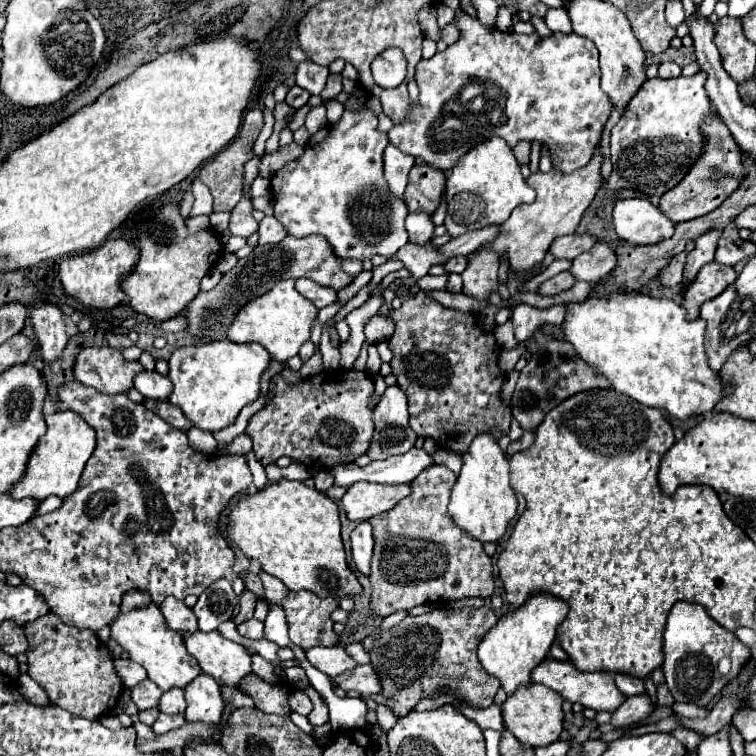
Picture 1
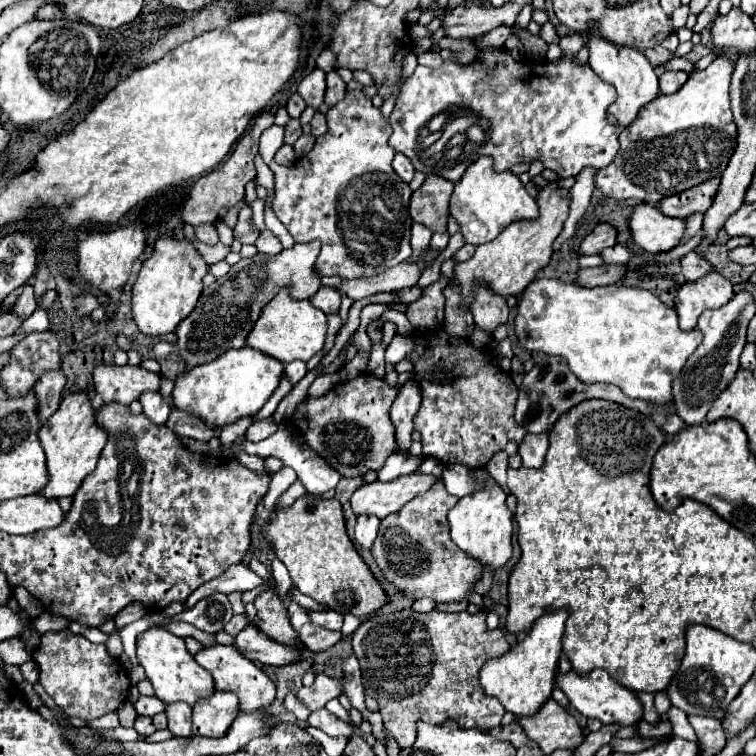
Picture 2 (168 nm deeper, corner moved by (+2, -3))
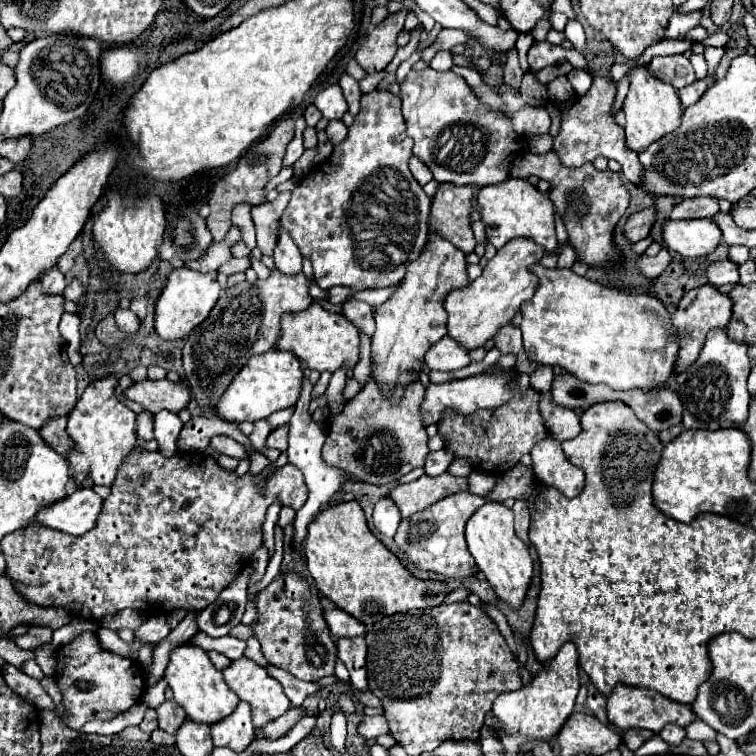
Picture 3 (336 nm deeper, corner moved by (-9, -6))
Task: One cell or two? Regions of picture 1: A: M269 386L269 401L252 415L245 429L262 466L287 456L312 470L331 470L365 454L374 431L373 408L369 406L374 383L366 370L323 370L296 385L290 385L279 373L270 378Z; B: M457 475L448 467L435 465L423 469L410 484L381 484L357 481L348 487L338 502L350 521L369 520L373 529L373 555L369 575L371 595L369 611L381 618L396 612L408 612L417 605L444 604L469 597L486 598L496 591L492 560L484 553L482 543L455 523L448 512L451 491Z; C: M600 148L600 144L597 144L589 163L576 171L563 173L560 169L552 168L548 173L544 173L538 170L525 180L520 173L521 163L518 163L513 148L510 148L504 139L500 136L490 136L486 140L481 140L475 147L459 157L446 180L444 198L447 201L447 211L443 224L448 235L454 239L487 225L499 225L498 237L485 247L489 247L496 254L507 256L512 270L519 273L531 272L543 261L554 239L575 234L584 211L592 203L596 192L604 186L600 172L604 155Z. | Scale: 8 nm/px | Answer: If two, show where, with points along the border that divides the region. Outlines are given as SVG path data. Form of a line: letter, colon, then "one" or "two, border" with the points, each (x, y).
A: one
B: two, border (409, 484), (408, 493), (405, 496), (387, 510), (376, 514), (369, 520)
C: two, border (526, 180), (535, 192), (533, 200), (528, 203), (519, 204), (500, 226)

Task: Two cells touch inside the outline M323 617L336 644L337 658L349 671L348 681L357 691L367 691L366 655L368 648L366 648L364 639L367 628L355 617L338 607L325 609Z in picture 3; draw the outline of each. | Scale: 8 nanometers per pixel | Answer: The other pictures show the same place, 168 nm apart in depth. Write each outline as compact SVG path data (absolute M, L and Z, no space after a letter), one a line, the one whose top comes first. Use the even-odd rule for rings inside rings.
M333 607L333 609L325 609L323 617L327 622L329 632L333 639L338 637L354 638L357 636L364 636L367 630L363 623L357 621L346 611Z
M364 636L354 638L338 637L334 639L336 644L337 658L345 664L349 671L351 685L357 691L367 691L368 673L366 668L366 655L368 648Z

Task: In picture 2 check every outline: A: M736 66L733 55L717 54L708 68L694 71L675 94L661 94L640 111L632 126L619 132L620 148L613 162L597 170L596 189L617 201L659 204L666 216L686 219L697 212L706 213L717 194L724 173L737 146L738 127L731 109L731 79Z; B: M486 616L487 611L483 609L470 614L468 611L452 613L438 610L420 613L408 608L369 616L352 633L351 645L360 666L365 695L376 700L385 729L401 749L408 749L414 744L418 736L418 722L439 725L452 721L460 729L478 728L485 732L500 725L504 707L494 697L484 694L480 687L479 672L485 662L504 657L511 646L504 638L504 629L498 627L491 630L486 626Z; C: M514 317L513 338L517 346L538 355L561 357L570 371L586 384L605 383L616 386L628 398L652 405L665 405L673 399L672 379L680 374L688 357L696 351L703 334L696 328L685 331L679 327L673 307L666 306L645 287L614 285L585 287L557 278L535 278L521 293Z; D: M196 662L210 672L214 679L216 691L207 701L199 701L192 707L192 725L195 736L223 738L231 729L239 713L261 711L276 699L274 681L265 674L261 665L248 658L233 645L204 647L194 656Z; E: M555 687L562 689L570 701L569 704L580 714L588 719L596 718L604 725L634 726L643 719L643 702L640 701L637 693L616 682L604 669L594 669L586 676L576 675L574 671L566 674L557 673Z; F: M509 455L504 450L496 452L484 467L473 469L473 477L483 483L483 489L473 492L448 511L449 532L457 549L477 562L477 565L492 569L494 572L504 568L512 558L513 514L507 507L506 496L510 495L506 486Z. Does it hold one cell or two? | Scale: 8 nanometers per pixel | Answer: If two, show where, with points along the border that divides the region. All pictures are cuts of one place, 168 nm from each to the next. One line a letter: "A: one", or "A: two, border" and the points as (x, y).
A: two, border (719, 177), (712, 177), (690, 188), (668, 195), (658, 203)
B: one
C: one
D: two, border (216, 690), (231, 691), (238, 698), (238, 706), (242, 711)
E: one
F: two, border (484, 467), (496, 481), (507, 494)

